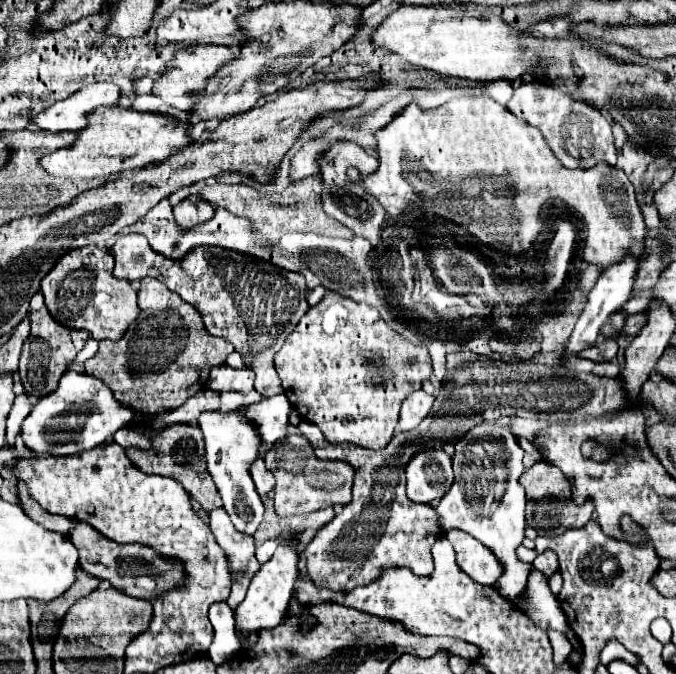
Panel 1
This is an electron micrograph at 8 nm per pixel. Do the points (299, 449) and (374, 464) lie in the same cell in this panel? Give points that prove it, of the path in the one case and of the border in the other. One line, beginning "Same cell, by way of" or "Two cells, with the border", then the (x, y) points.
Two cells, with the border (298, 434), (304, 436), (305, 440), (309, 441), (309, 444), (313, 447), (314, 455), (318, 459), (343, 461), (355, 469), (351, 500)

